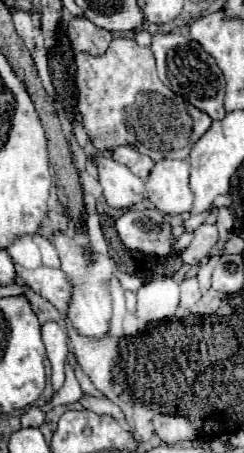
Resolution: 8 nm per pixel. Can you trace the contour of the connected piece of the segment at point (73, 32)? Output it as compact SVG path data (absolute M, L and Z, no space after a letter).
M81 16L69 20L67 36L75 52L87 52L93 56L101 56L113 38L111 32L91 24L89 20L83 20Z

